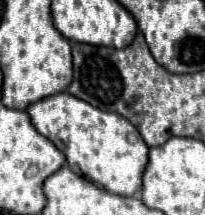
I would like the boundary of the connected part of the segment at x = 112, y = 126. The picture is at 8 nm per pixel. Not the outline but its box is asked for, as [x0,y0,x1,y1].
[27,92,149,196]

